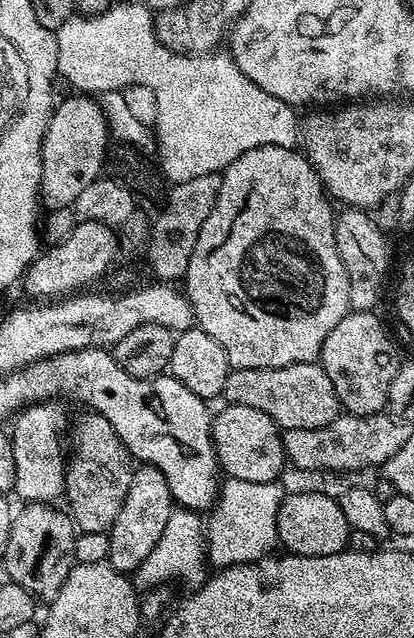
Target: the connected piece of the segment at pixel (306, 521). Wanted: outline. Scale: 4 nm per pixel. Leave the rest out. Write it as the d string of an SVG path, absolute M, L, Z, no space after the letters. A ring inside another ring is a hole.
M296 491L285 494L277 515L279 546L294 555L322 557L336 555L348 547L350 528L339 502L320 491Z

